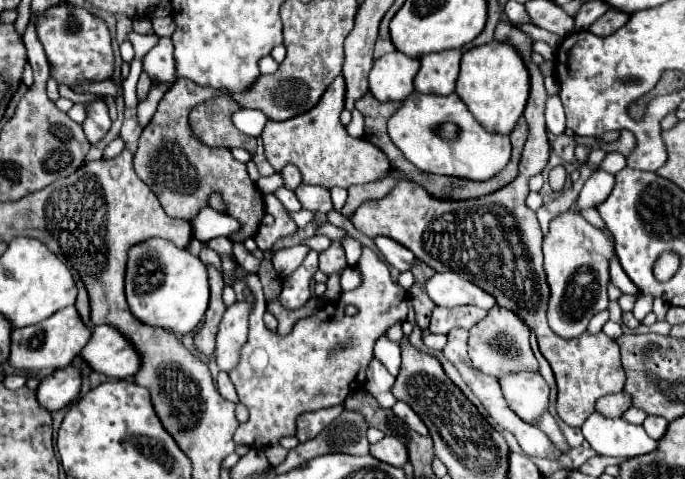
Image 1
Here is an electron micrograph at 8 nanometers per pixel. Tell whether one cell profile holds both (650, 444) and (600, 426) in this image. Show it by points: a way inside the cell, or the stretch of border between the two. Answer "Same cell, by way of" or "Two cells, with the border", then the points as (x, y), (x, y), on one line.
Same cell, by way of (633, 440), (621, 433)

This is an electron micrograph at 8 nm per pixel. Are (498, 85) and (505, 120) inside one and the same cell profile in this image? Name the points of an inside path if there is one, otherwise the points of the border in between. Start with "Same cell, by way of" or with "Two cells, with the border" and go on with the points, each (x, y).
Same cell, by way of (508, 102)

